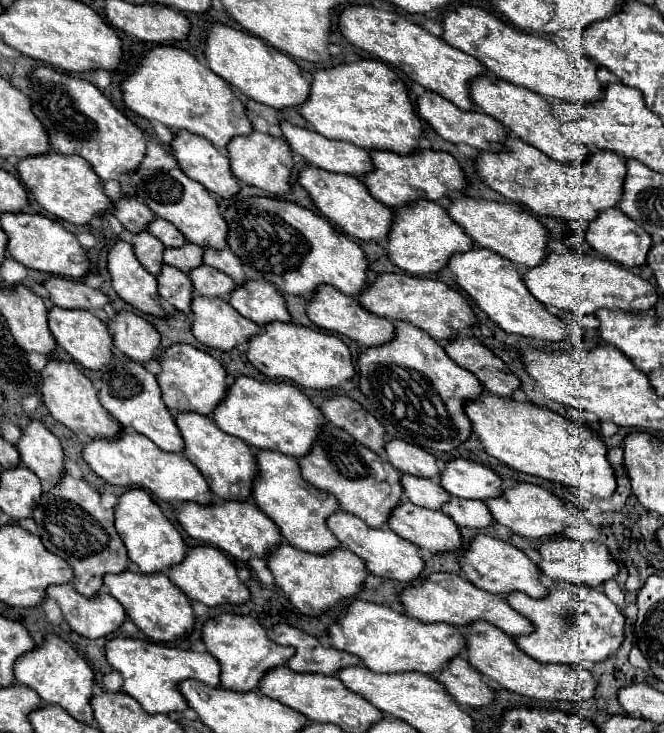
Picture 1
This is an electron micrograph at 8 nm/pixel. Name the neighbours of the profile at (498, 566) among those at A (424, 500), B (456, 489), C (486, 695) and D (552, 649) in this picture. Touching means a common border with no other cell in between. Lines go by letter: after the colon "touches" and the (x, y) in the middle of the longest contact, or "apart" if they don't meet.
A: apart
B: apart
C: apart
D: touches (530, 595)

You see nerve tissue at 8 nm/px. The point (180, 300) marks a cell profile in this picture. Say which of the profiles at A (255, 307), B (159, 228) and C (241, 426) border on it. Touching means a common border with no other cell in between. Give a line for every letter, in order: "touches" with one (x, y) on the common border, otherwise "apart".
A: apart
B: apart
C: apart

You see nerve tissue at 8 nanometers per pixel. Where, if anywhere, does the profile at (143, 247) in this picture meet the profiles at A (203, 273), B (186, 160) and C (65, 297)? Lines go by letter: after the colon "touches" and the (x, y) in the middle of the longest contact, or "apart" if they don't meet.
A: apart
B: apart
C: apart

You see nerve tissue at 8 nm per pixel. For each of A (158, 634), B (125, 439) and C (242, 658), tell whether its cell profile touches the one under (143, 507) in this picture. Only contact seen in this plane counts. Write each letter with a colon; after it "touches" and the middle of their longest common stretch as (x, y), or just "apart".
A: touches (147, 573)
B: touches (145, 490)
C: apart

